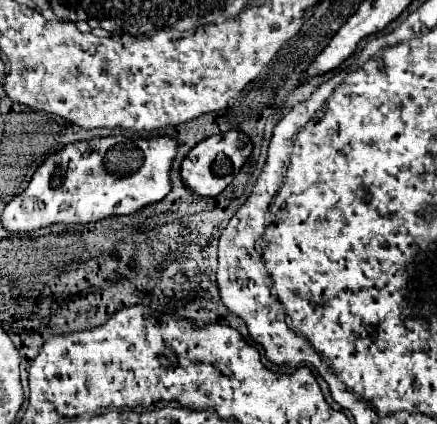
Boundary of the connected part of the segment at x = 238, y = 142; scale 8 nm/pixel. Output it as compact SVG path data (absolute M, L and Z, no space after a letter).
M238 130L210 136L202 140L200 144L196 144L194 150L190 150L190 154L184 158L182 170L180 170L182 180L190 190L194 190L200 196L216 196L234 180L234 176L240 172L244 162L250 158L252 148L254 146L248 134L238 132Z

